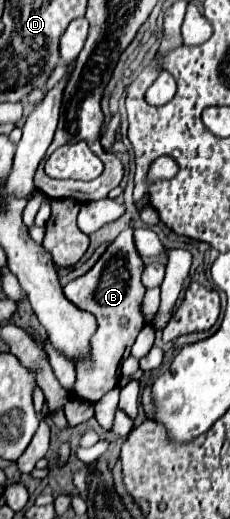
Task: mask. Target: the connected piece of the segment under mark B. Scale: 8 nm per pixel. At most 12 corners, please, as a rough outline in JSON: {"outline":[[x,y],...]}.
{"outline":[[127,228],[63,288],[97,318],[71,396],[97,402],[145,326],[145,264]]}

